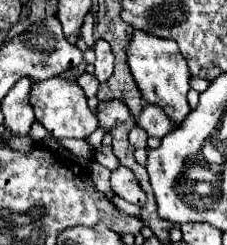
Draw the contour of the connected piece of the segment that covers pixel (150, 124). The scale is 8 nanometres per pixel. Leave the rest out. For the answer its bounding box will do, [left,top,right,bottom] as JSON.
[138,104,174,136]

